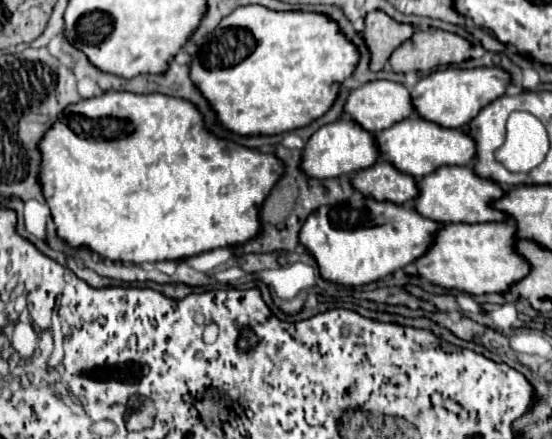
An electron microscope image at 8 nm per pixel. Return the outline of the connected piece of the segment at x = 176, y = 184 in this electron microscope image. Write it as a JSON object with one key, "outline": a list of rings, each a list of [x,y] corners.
{"outline":[[[105,92],[95,98],[79,100],[67,106],[67,112],[55,120],[55,124],[43,134],[39,140],[39,154],[43,156],[43,172],[39,172],[39,184],[43,188],[43,196],[53,216],[53,224],[57,236],[65,240],[71,248],[89,248],[103,258],[115,262],[131,262],[131,264],[155,264],[161,260],[181,260],[201,252],[209,252],[223,246],[243,244],[259,234],[259,208],[275,182],[283,176],[283,164],[273,154],[261,154],[249,148],[243,148],[235,142],[227,142],[215,138],[211,132],[203,128],[203,118],[197,108],[183,100],[171,98],[165,94],[133,94],[133,92]]]}

